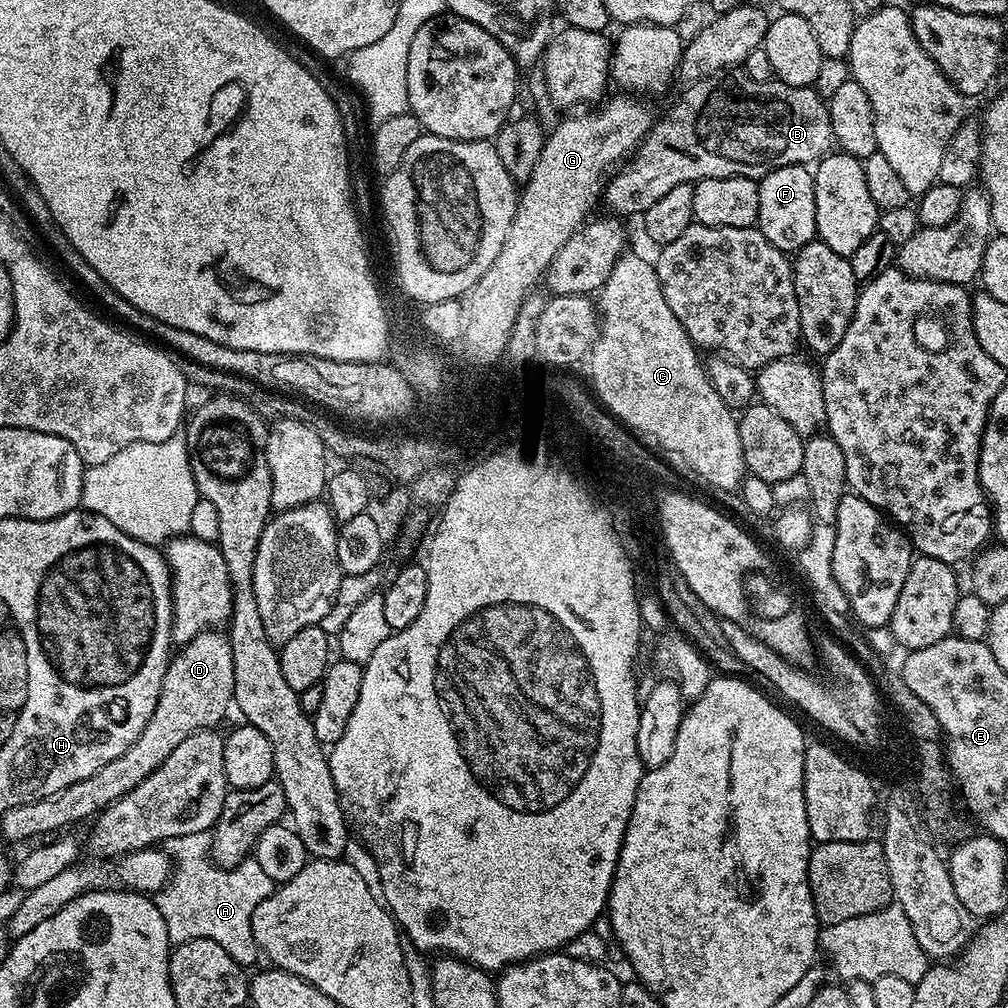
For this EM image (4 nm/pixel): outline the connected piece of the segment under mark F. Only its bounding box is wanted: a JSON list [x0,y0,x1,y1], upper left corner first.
[756,165,816,254]

